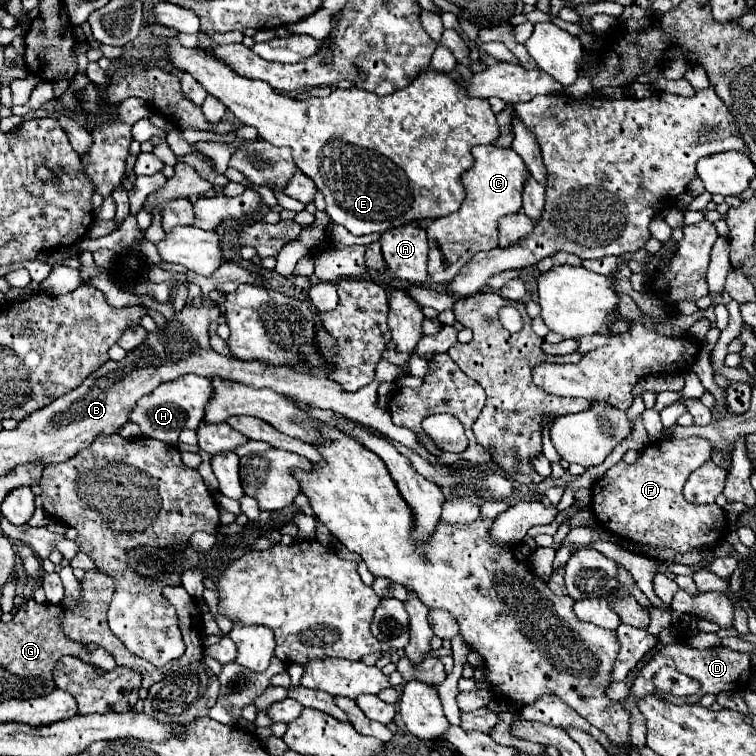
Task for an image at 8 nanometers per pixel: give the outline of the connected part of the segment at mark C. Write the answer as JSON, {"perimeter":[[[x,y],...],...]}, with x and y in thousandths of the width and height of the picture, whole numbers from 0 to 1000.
{"perimeter":[[[627,193],[624,198],[627,220],[611,230],[611,246],[616,262],[608,278],[571,291],[563,302],[566,310],[566,362],[569,373],[590,378],[608,354],[627,341],[635,331],[651,331],[659,325],[659,291],[669,283],[685,280],[690,275],[690,249],[696,241],[696,217],[677,196],[656,193]]]}

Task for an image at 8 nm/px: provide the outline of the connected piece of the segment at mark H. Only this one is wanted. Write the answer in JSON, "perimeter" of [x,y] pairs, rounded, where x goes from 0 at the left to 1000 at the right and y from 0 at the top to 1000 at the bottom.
{"perimeter":[[[243,495],[230,505],[214,505],[214,511],[188,524],[183,537],[177,537],[177,542],[172,545],[172,558],[185,563],[188,577],[206,579],[230,590],[241,569],[262,566],[265,556],[270,553],[270,537],[278,524],[280,524],[280,508],[275,500],[267,500],[262,495]]]}

